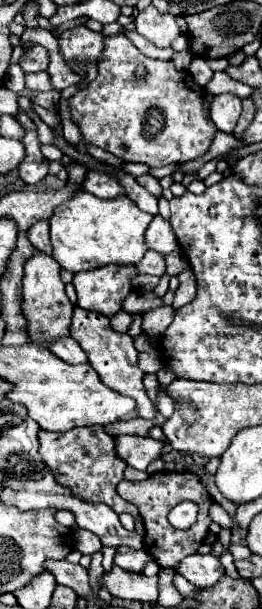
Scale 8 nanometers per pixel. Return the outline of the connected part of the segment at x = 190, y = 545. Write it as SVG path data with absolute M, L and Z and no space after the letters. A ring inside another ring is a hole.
M156 472L156 474L150 474L146 480L142 482L128 482L128 480L122 480L118 486L116 486L116 492L132 502L140 514L142 514L142 520L144 520L144 544L148 548L148 552L152 554L152 558L156 560L158 566L162 568L174 568L178 566L178 562L190 554L196 554L198 546L204 542L206 534L208 534L208 526L212 524L212 518L208 514L210 510L210 494L208 490L202 486L200 478L192 472ZM184 500L190 500L194 504L198 504L198 520L194 526L190 526L188 530L176 530L170 526L168 522L168 512L184 502Z

